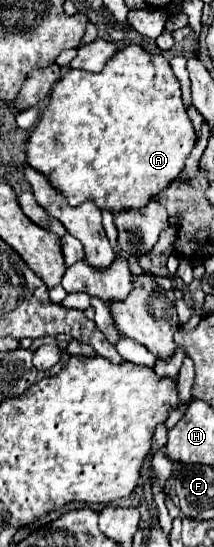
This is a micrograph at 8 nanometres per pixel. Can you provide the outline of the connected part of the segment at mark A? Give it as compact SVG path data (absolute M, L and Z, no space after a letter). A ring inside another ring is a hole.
M128 46L120 52L116 52L112 56L112 60L108 60L108 64L104 66L102 72L98 74L92 74L92 72L84 72L84 70L68 70L52 88L50 92L50 100L46 104L46 108L42 110L40 114L40 120L38 120L38 126L32 128L30 136L26 138L26 144L24 144L24 152L26 152L26 162L28 166L32 166L36 172L44 174L48 184L64 194L68 198L68 204L72 206L80 206L84 204L86 200L92 200L100 210L110 210L110 212L122 212L122 210L132 210L132 208L144 208L158 192L162 192L168 184L172 184L180 172L184 170L184 162L190 154L190 150L194 148L196 144L196 136L194 136L194 128L192 128L192 122L182 106L182 98L180 98L180 82L178 78L172 74L170 70L170 64L168 60L162 56L162 54L148 54L144 52L140 46Z

